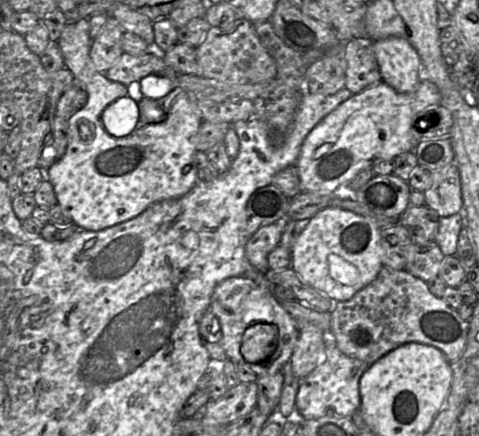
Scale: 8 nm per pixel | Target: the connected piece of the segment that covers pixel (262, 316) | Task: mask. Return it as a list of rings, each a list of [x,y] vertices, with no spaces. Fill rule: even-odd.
[[[246,275],[228,278],[216,286],[212,293],[210,311],[219,321],[221,330],[220,344],[228,359],[238,362],[253,371],[258,378],[273,375],[282,371],[284,365],[291,360],[296,343],[300,336],[297,323],[276,299],[272,290]],[[258,323],[270,323],[278,329],[278,344],[274,353],[260,363],[247,362],[240,352],[242,336],[245,330]]]

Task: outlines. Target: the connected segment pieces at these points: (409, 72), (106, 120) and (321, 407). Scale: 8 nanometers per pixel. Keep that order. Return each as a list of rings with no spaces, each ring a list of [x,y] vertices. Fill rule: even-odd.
[[[392,36],[374,41],[382,81],[400,93],[413,92],[423,77],[417,50],[405,38]]]
[[[129,95],[115,100],[101,115],[103,127],[115,137],[130,134],[138,127],[138,121],[138,104]]]
[[[325,333],[325,354],[322,362],[301,380],[296,396],[296,408],[306,420],[317,419],[327,414],[351,417],[360,410],[359,381],[371,365],[345,355],[337,346],[335,338]]]

